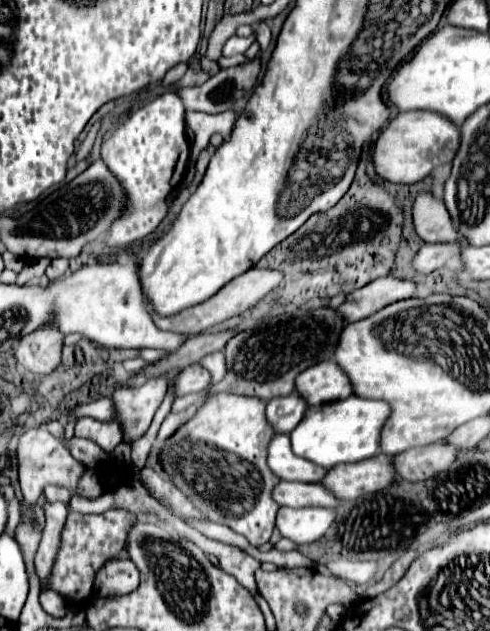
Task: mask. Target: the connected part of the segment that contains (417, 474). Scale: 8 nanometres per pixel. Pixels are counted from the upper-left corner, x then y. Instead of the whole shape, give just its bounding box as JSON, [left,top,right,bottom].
[394,443,460,481]

